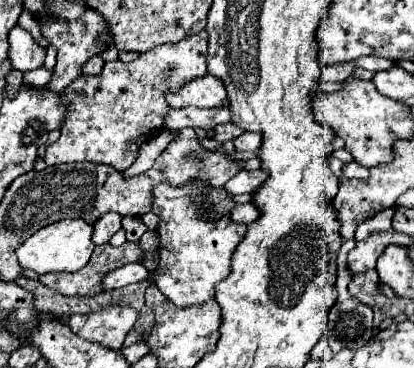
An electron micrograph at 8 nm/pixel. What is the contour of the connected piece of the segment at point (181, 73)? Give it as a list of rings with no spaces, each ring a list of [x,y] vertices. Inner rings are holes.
[[[199,31],[197,35],[191,35],[179,43],[171,45],[159,45],[147,53],[141,53],[135,61],[123,63],[123,61],[109,61],[105,63],[101,75],[87,77],[81,75],[77,81],[73,81],[65,89],[65,101],[69,103],[71,111],[61,127],[61,137],[46,148],[43,158],[47,166],[55,166],[63,163],[91,161],[91,163],[105,163],[113,165],[115,169],[125,171],[131,167],[139,155],[139,149],[145,141],[149,141],[153,135],[163,131],[163,113],[171,109],[165,101],[165,93],[181,89],[187,85],[187,81],[195,81],[203,75],[207,75],[207,45],[209,37],[207,31]],[[81,89],[85,97],[79,97],[75,91]]]

